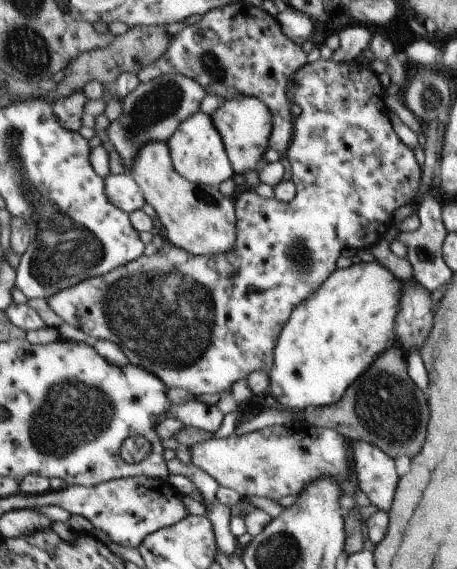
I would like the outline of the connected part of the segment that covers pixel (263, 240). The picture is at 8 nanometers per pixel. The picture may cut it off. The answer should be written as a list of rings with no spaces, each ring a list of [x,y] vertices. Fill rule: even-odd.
[[[319,59],[314,63],[307,63],[291,80],[289,93],[292,94],[292,102],[301,108],[301,113],[294,118],[293,141],[287,152],[287,159],[292,167],[291,178],[297,187],[297,196],[291,202],[284,203],[275,198],[260,198],[256,192],[246,190],[236,199],[237,215],[239,222],[237,247],[229,254],[219,256],[192,255],[184,248],[166,244],[154,256],[140,256],[133,263],[116,268],[107,275],[95,277],[78,285],[62,290],[59,294],[52,296],[48,304],[64,322],[75,329],[83,331],[89,337],[114,342],[126,355],[132,365],[144,368],[161,378],[169,387],[184,389],[193,397],[203,394],[218,394],[229,391],[238,380],[247,380],[255,371],[269,371],[274,366],[274,352],[277,349],[278,340],[289,323],[290,316],[301,303],[305,303],[318,288],[322,287],[338,270],[336,262],[344,249],[369,249],[374,250],[374,243],[386,239],[392,228],[394,212],[402,206],[406,206],[414,198],[420,180],[422,180],[423,169],[420,168],[416,154],[410,146],[406,146],[400,136],[392,130],[392,122],[388,118],[389,112],[385,98],[388,91],[382,87],[378,76],[369,68],[358,62],[336,63],[333,59]]]

